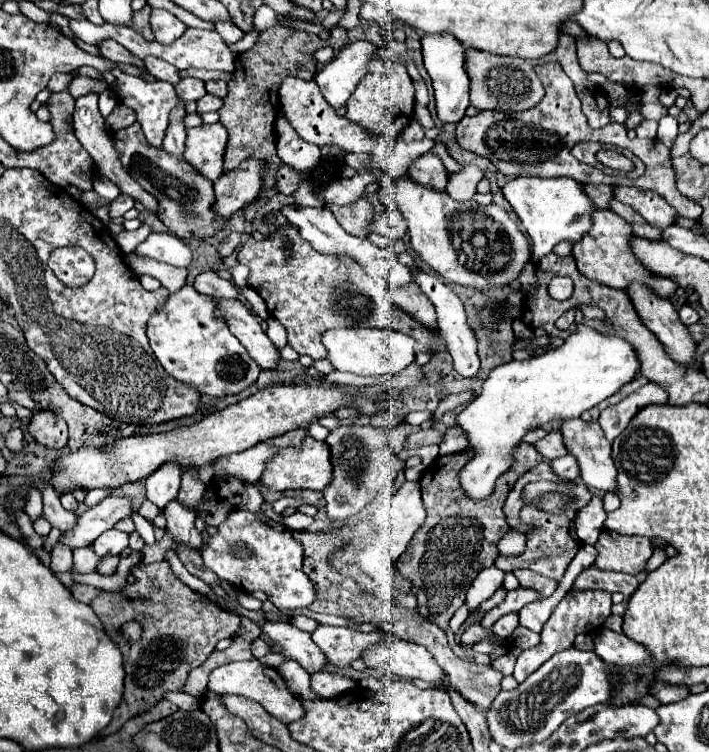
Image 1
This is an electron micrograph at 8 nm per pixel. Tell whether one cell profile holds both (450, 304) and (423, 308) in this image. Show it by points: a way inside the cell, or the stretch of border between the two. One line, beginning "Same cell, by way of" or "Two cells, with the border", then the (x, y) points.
Two cells, with the border (412, 280), (419, 284), (426, 298), (433, 302), (437, 314), (438, 328)

